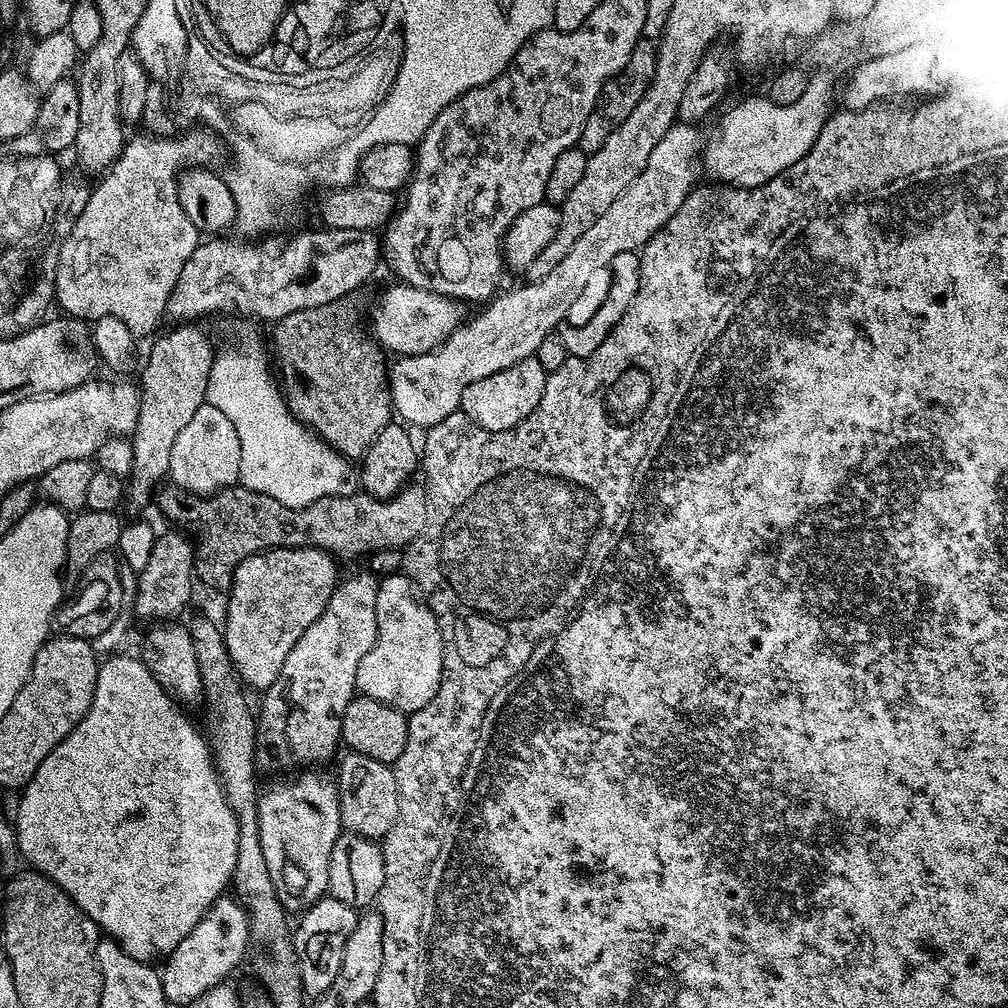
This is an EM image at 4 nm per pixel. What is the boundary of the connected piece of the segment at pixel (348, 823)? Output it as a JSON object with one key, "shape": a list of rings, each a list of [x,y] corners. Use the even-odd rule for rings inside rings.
{"shape":[[[351,750],[339,757],[340,769],[334,772],[338,798],[340,799],[340,823],[344,832],[353,832],[367,840],[379,841],[392,827],[398,818],[398,786],[395,771],[389,765],[378,762],[374,758],[366,758],[366,754],[358,754]]]}

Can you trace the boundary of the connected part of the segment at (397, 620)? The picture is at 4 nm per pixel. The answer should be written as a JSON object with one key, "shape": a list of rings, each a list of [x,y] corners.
{"shape":[[[388,574],[379,581],[376,590],[376,617],[378,618],[376,641],[362,658],[356,675],[359,695],[374,698],[405,714],[422,710],[422,706],[426,706],[426,702],[430,702],[434,694],[438,694],[444,669],[444,643],[436,616],[417,592],[416,585],[407,576]]]}

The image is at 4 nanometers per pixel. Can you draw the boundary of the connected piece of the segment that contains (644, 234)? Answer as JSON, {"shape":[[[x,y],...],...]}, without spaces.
{"shape":[[[677,122],[672,125],[666,134],[662,134],[662,142],[654,146],[654,154],[650,154],[650,162],[634,178],[634,182],[614,202],[610,202],[610,210],[570,246],[570,254],[546,274],[546,278],[524,282],[521,288],[512,288],[509,292],[501,291],[472,321],[461,323],[460,327],[454,329],[452,333],[433,350],[433,352],[423,352],[417,356],[401,356],[391,365],[386,385],[392,396],[392,407],[395,415],[399,417],[405,425],[413,426],[417,424],[421,430],[434,427],[442,418],[450,418],[450,414],[458,411],[462,390],[470,386],[470,382],[478,382],[478,378],[486,378],[490,374],[498,374],[498,370],[506,370],[523,360],[531,360],[536,355],[539,346],[542,345],[547,335],[555,333],[557,329],[565,323],[568,311],[580,300],[580,295],[588,288],[588,283],[592,280],[595,272],[600,272],[611,265],[612,260],[623,252],[635,252],[643,249],[653,234],[659,232],[674,218],[678,206],[686,202],[686,198],[691,195],[692,189],[697,187],[696,168],[698,172],[698,161],[702,156],[702,136],[700,140],[699,127],[688,122]]]}

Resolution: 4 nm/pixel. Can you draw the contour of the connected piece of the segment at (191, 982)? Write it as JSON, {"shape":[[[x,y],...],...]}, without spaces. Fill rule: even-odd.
{"shape":[[[220,895],[194,930],[190,930],[190,934],[186,934],[186,938],[182,938],[182,942],[178,942],[176,949],[163,961],[164,968],[159,969],[162,990],[169,1005],[187,1006],[209,992],[215,984],[223,983],[243,962],[248,948],[248,911],[231,895]]]}

